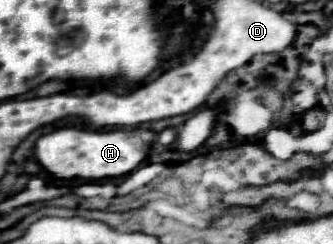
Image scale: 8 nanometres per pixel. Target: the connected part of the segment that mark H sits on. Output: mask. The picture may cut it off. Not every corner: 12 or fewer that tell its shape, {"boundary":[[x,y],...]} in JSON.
{"boundary":[[61,128],[37,140],[57,178],[121,178],[149,152],[149,130]]}

